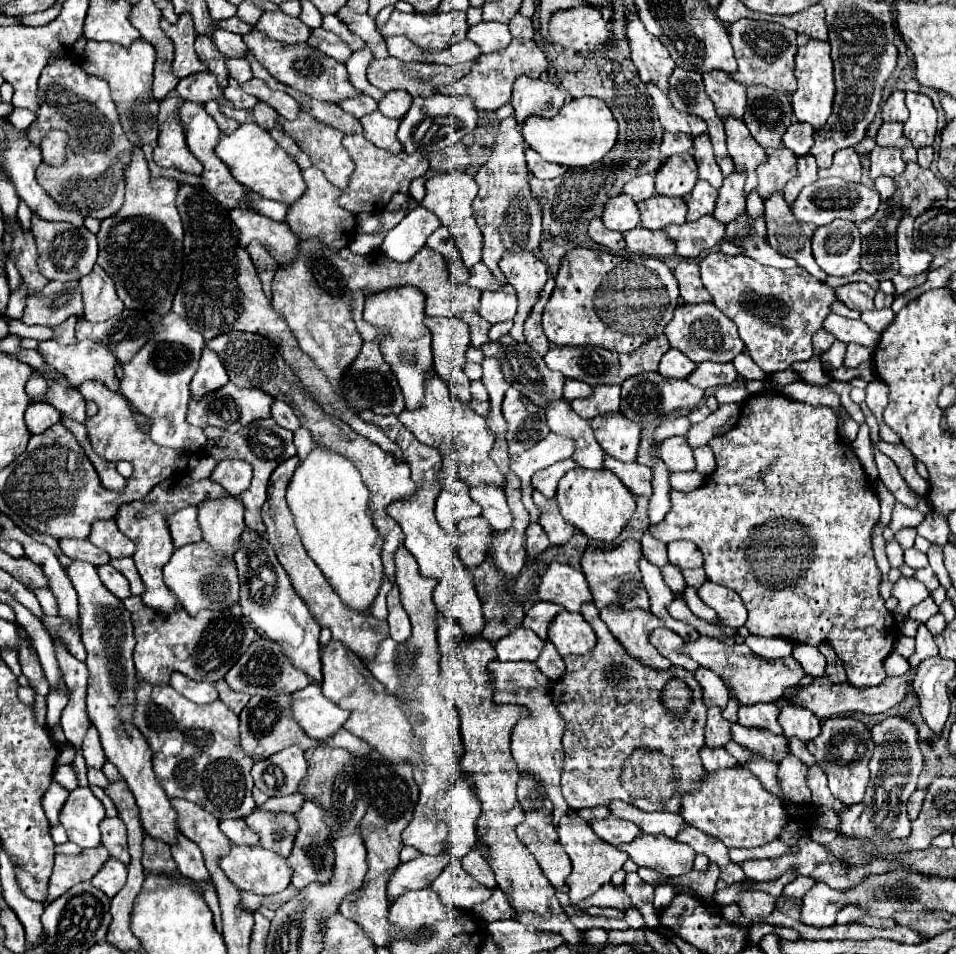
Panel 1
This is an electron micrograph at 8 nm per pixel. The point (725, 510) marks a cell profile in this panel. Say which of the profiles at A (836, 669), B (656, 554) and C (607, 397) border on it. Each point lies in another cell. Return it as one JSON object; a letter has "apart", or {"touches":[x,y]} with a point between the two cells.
{"A":{"touches":[838,657]},"B":{"touches":[656,536]},"C":"apart"}

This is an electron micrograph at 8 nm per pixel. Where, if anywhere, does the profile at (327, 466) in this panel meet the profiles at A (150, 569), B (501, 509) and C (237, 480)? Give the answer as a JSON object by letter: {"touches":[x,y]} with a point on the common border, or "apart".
{"A":"apart","B":"apart","C":"apart"}

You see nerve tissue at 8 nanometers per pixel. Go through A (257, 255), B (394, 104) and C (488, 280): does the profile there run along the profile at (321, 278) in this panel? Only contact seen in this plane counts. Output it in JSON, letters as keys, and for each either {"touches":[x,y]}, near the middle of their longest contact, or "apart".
{"A":{"touches":[272,281]},"B":"apart","C":{"touches":[473,287]}}

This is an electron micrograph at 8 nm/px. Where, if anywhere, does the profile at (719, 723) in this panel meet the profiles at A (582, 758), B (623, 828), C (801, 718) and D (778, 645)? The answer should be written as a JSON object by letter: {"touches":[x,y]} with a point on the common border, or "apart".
{"A":{"touches":[704,726]},"B":"apart","C":"apart","D":"apart"}

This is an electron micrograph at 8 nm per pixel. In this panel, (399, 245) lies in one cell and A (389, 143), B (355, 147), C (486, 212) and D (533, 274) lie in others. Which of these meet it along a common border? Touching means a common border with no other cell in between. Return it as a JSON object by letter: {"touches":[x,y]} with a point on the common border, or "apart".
{"A":"apart","B":{"touches":[410,185]},"C":"apart","D":"apart"}

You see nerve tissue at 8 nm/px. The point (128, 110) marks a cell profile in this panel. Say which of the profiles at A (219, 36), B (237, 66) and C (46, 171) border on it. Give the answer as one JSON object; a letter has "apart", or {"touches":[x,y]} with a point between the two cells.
{"A":"apart","B":"apart","C":{"touches":[112,99]}}

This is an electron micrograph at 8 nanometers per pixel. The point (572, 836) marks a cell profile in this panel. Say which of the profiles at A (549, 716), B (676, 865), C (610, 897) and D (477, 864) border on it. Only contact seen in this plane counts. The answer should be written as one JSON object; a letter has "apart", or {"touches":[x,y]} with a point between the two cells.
{"A":{"touches":[562,817]},"B":{"touches":[624,851]},"C":{"touches":[593,893]},"D":"apart"}

